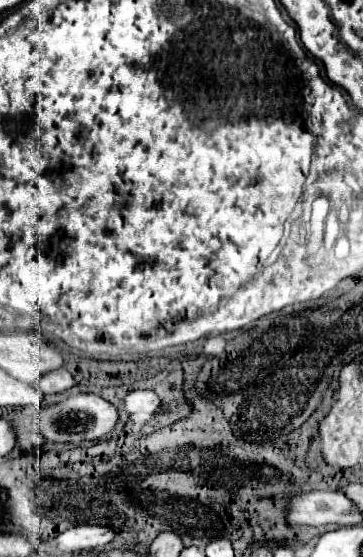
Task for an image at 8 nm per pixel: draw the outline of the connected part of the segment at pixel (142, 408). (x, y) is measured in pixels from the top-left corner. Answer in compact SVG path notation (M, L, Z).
M134 390L124 398L124 410L133 415L148 412L153 416L160 406L160 399L152 390Z

